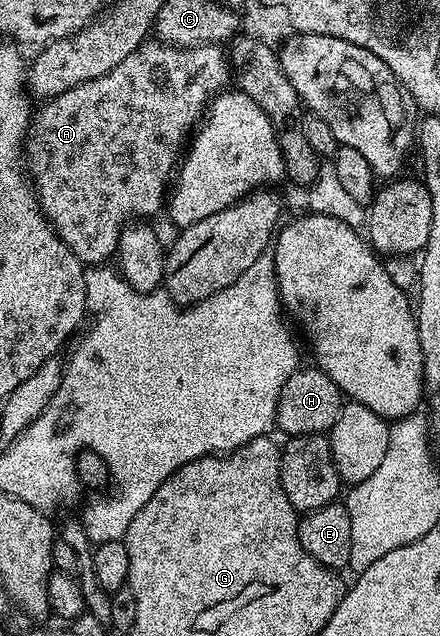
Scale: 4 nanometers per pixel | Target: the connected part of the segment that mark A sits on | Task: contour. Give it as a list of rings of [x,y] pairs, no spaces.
[[[147,41],[132,52],[116,69],[104,73],[104,77],[96,77],[92,81],[84,81],[64,93],[60,93],[49,101],[43,102],[43,107],[37,108],[30,124],[29,132],[24,144],[24,163],[28,168],[29,178],[32,180],[32,191],[42,208],[42,213],[50,223],[50,228],[60,237],[60,241],[72,251],[84,265],[102,265],[106,259],[115,254],[118,249],[118,238],[122,228],[131,221],[142,221],[146,215],[154,215],[163,210],[168,199],[168,188],[176,174],[176,168],[184,155],[184,148],[188,140],[195,134],[196,128],[201,124],[208,104],[215,95],[227,90],[232,83],[232,64],[227,52],[221,46],[209,43],[203,47],[170,47],[166,43]]]

